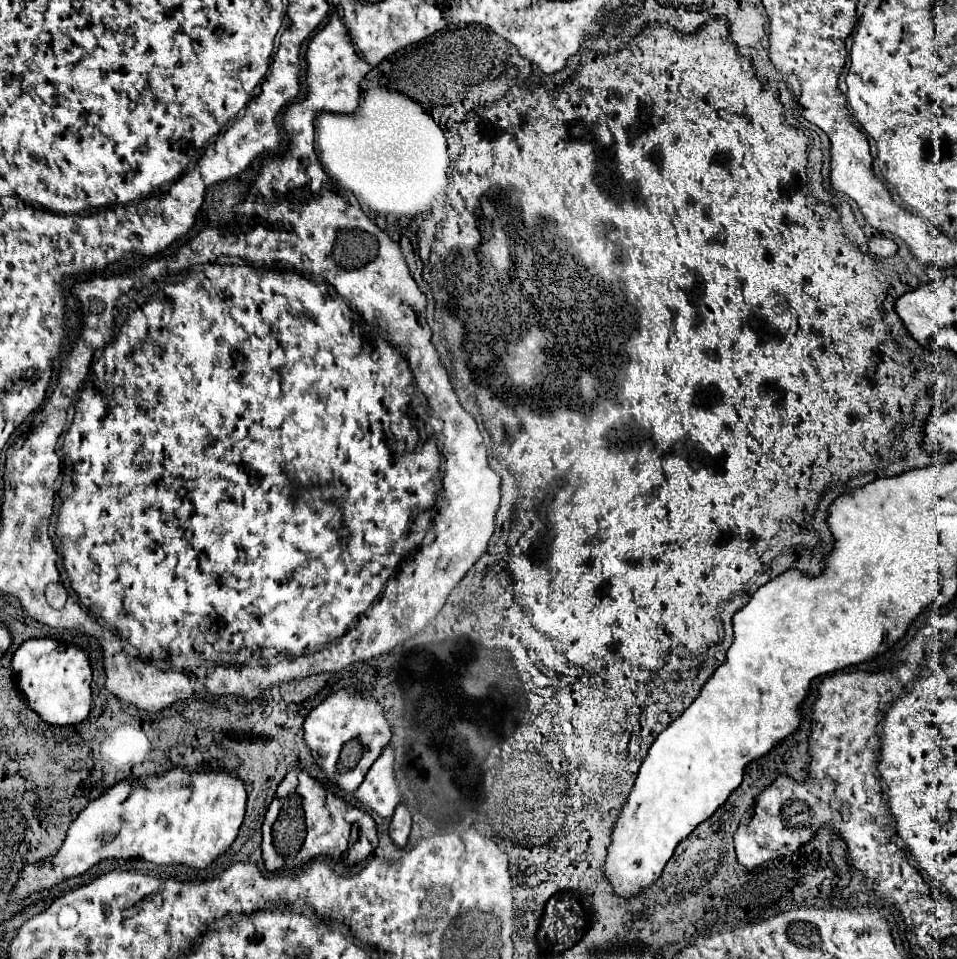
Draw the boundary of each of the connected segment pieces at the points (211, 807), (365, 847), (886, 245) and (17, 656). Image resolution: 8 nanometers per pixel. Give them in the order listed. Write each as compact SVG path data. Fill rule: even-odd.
M174 767L164 775L144 777L136 785L120 781L78 813L56 855L36 865L24 865L12 899L24 901L32 891L80 875L102 859L142 857L156 865L182 863L206 869L234 843L244 819L244 807L244 781L226 771L190 773L184 767Z
M302 767L288 771L284 781L280 783L276 797L266 811L262 823L262 837L262 857L268 871L300 867L316 855L328 855L336 861L344 859L346 863L358 863L366 859L378 845L374 819L334 795ZM298 791L306 793L306 811L304 797Z
M872 237L868 241L868 247L870 247L870 253L878 255L878 257L892 257L892 255L896 255L896 249L898 249L896 243L886 237Z
M28 639L16 649L12 657L12 671L30 709L34 709L44 721L52 725L76 725L90 715L92 669L84 649L56 639Z

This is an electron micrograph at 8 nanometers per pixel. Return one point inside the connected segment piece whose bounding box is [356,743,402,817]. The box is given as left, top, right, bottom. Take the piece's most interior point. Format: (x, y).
(380, 791)

